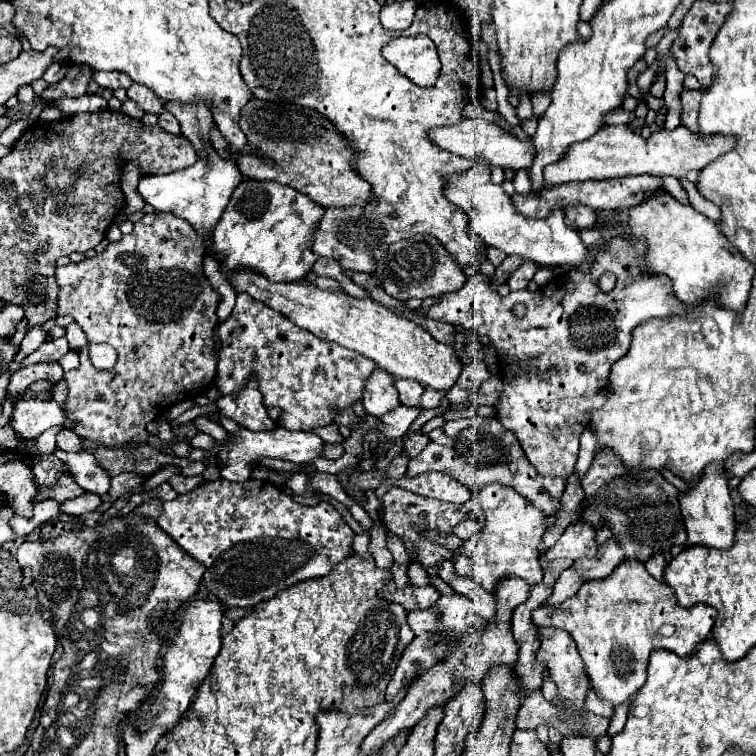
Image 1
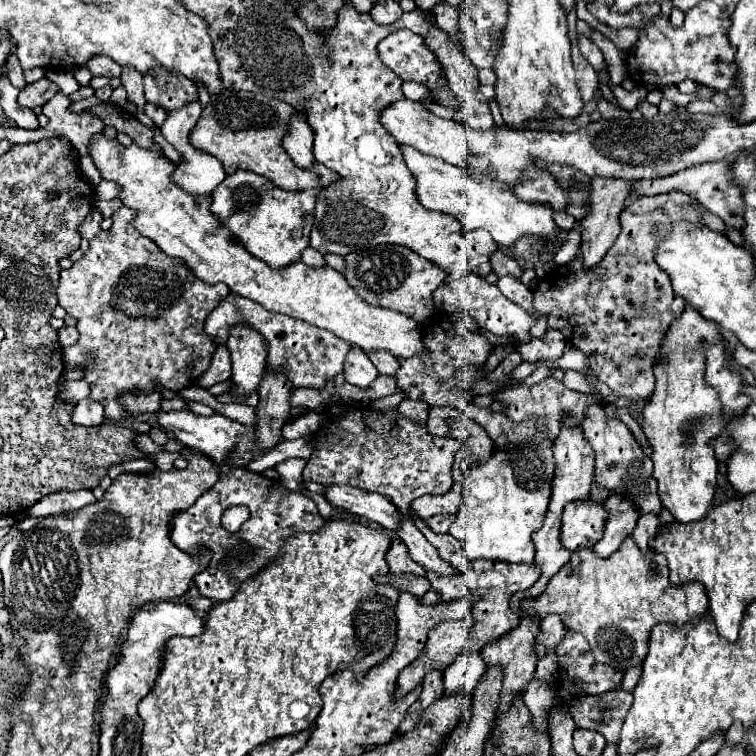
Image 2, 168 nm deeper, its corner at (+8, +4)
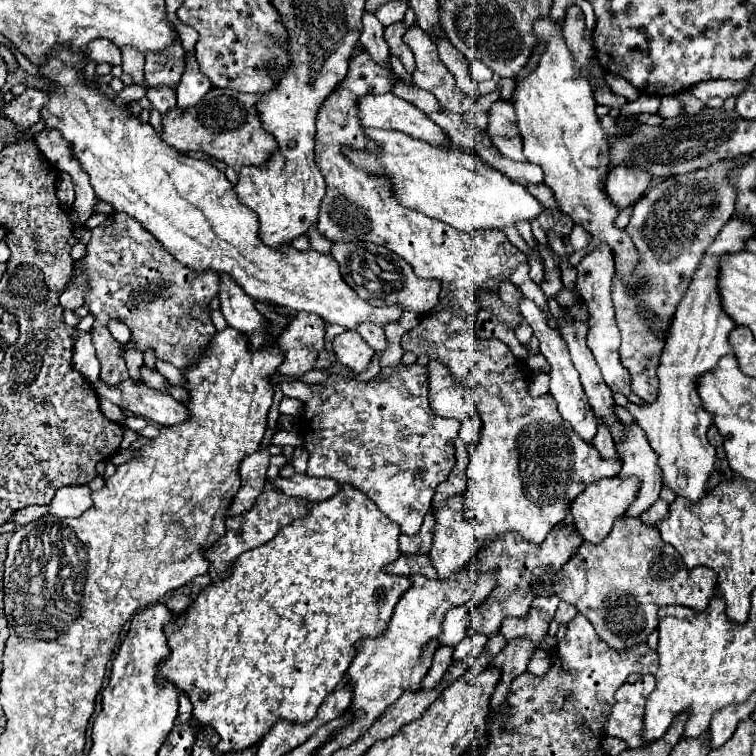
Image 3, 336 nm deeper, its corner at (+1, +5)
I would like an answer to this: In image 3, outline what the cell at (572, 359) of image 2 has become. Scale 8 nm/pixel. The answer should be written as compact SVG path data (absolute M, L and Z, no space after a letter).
M733 216L731 222L727 222L727 226L719 232L719 238L715 238L715 242L705 252L697 272L693 274L691 286L683 296L683 302L679 302L677 306L669 328L669 336L657 368L657 400L653 404L635 406L623 394L613 392L613 400L625 406L647 434L647 440L657 454L663 484L671 488L675 496L683 496L689 502L697 502L705 496L707 482L715 466L715 448L707 440L707 430L713 424L715 416L703 408L697 392L697 380L705 372L711 372L723 356L733 354L729 334L731 330L735 330L735 322L719 306L721 300L717 292L717 262L721 254L743 250L745 238L751 238L753 234L755 228L751 224Z

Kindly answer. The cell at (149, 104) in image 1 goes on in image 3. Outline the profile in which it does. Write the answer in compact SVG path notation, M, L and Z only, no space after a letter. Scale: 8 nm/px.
M125 46L121 48L121 54L123 54L123 72L127 72L135 84L139 86L145 86L145 78L143 78L143 66L145 66L145 56L131 48L131 46Z

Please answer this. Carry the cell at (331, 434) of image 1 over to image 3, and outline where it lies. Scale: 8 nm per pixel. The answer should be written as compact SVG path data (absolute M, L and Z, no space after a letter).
M157 360L157 370L159 370L159 374L163 374L163 376L169 380L169 384L179 386L179 388L185 388L187 380L185 380L185 376L181 374L181 370L177 370L175 366L171 366L171 364L167 364L167 362L159 362L159 360Z

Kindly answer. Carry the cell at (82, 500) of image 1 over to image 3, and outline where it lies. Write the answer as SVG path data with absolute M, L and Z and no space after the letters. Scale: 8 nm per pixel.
M63 486L57 490L55 498L49 504L51 516L79 516L83 510L91 506L91 490L89 486Z

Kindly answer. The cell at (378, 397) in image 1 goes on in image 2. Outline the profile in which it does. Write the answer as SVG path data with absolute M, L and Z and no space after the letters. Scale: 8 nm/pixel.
M352 347L344 361L344 379L348 383L364 389L364 387L370 387L376 377L378 377L378 371L372 365L372 361L368 359L368 355L364 351L360 351L358 347Z

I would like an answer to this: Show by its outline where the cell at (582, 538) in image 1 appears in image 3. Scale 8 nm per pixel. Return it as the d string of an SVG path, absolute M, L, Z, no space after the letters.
M619 476L613 478L603 478L599 482L593 482L591 486L587 486L573 502L571 502L571 514L575 518L575 528L579 532L579 536L585 542L591 544L599 544L613 528L613 522L617 518L623 516L623 512L627 510L627 506L635 500L635 494L639 490L639 480L637 478L627 478L621 480Z

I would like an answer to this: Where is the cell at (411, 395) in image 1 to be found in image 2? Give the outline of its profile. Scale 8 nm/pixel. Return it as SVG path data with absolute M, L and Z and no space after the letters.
M370 351L368 357L382 375L394 375L398 369L398 361L390 351Z

